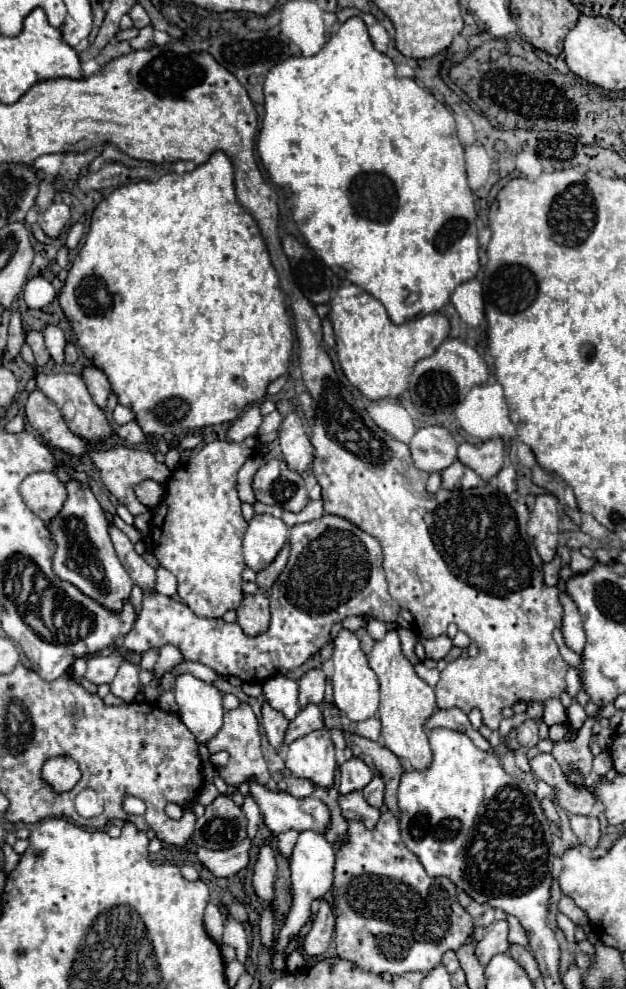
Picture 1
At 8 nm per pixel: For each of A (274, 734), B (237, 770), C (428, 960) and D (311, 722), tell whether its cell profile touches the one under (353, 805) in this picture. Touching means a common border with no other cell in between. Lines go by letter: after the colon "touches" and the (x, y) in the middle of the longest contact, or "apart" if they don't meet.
A: apart
B: apart
C: touches (365, 824)
D: apart

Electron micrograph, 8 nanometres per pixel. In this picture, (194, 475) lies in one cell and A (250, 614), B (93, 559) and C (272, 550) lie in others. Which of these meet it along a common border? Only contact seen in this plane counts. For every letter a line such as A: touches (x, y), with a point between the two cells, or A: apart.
A: touches (240, 603)
B: apart
C: touches (242, 545)

